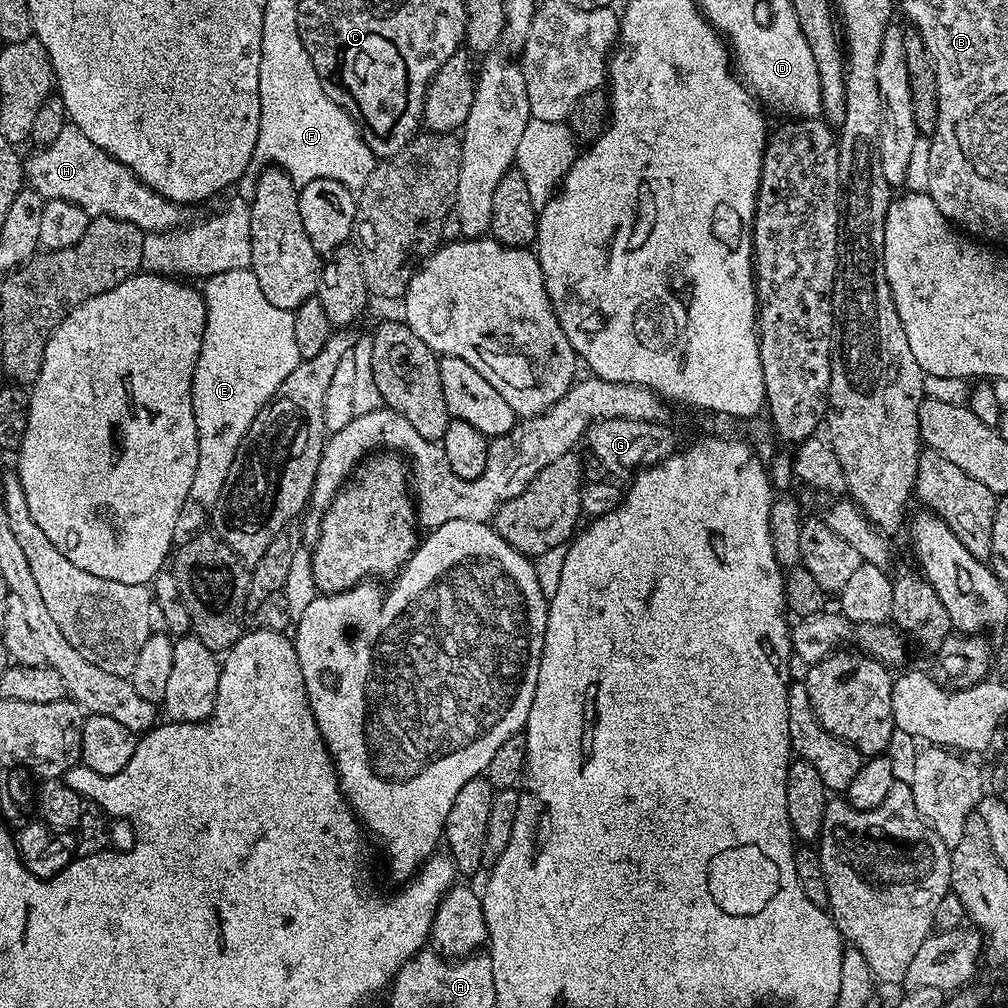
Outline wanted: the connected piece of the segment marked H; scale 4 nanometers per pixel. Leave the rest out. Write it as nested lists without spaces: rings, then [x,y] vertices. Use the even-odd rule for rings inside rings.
[[[71,122],[65,123],[62,134],[58,134],[54,142],[45,144],[36,150],[29,160],[27,157],[22,167],[27,183],[39,196],[43,196],[45,200],[74,202],[79,208],[86,210],[92,218],[97,216],[118,218],[122,222],[130,222],[138,226],[143,233],[171,233],[179,229],[181,227],[179,224],[184,220],[183,214],[180,213],[183,212],[181,205],[147,188],[125,164],[118,162],[110,154],[106,154],[106,150],[94,146],[94,142],[90,142],[90,138],[86,138],[86,134],[82,134],[82,130],[78,130]]]

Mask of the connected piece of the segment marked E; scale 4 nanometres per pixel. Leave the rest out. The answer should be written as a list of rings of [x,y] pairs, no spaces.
[[[251,267],[228,270],[226,273],[207,277],[202,284],[202,295],[206,306],[206,326],[192,379],[192,409],[198,434],[198,466],[194,470],[191,499],[214,506],[222,494],[238,446],[242,438],[246,438],[246,430],[250,430],[254,418],[271,402],[282,382],[286,382],[286,374],[294,370],[301,358],[298,346],[294,343],[292,312],[270,306]]]

